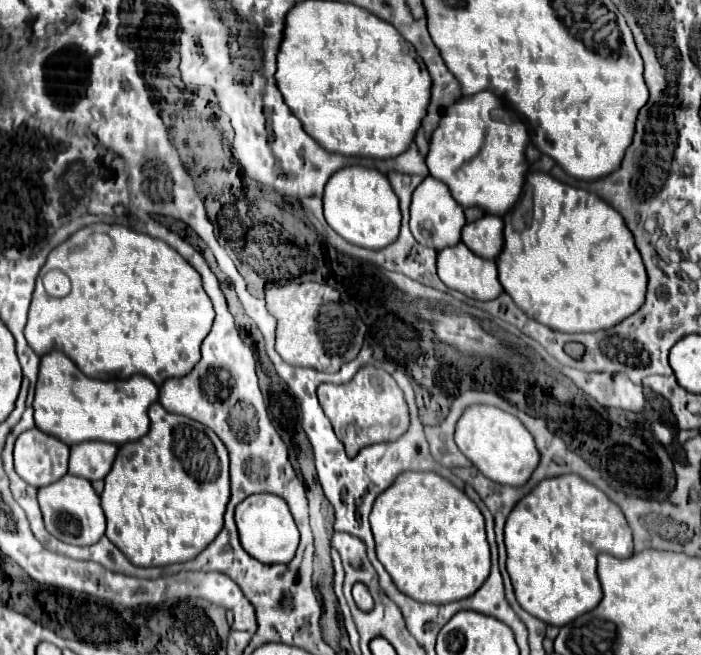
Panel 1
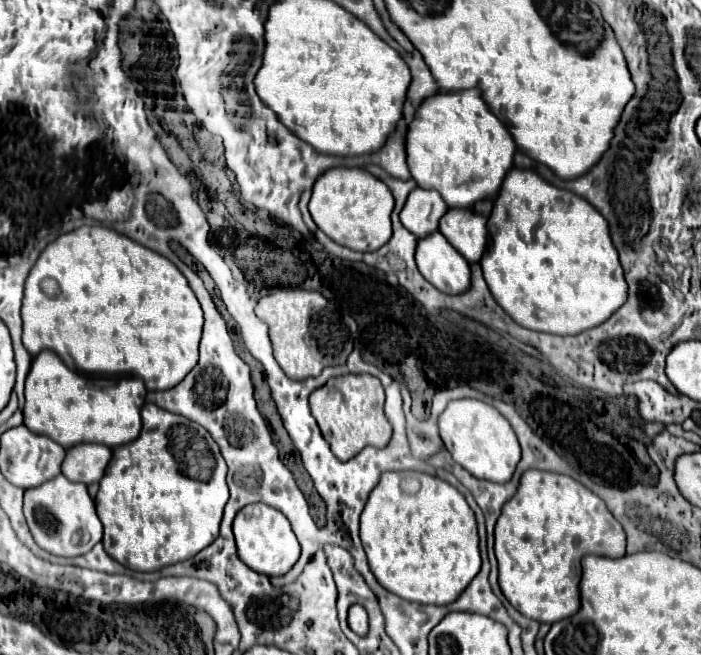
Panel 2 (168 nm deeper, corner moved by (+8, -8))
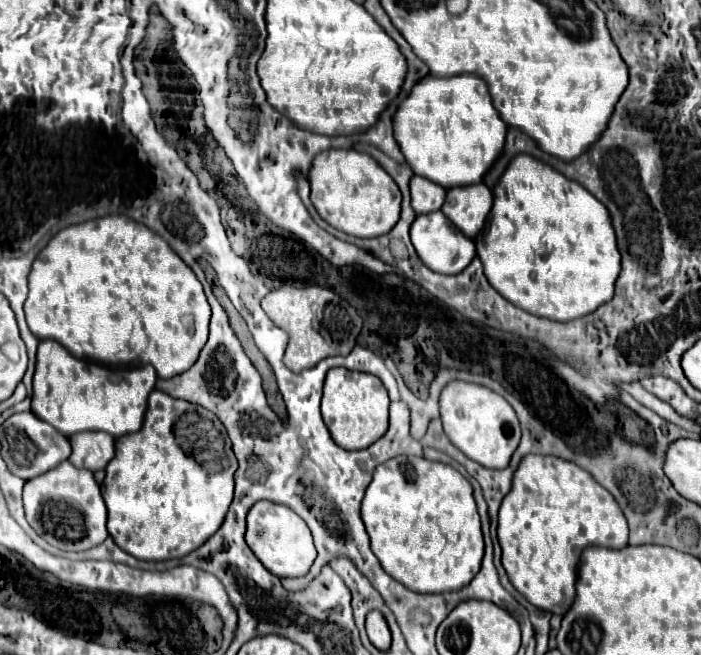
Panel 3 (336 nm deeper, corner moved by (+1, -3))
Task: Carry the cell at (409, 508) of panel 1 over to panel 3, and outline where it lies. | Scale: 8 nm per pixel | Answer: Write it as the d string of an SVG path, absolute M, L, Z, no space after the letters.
M403 455L385 461L373 475L361 505L361 517L371 537L371 551L381 567L415 593L449 593L465 587L481 569L483 533L469 481L453 467L423 457Z

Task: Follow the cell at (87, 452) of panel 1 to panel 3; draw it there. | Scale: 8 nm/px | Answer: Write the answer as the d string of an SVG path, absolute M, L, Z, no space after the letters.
M75 433L69 441L73 447L69 461L77 469L103 471L115 457L115 439L109 433Z

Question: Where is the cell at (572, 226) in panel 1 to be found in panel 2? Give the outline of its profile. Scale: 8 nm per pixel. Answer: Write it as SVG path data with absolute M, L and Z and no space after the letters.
M508 170L490 214L490 242L480 258L484 280L494 300L520 326L548 334L580 334L606 322L626 298L626 280L618 260L618 252L610 240L608 222L584 198L568 190L560 190L542 180L532 170Z

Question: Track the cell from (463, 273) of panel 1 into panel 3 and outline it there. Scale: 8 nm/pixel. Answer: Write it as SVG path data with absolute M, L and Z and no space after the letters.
M439 211L431 213L431 217L417 217L411 225L411 241L419 255L419 259L435 273L457 275L461 273L475 257L475 243L467 239L451 221Z

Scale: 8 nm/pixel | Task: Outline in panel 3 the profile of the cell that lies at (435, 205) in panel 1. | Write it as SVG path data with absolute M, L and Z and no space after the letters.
M415 175L411 179L411 207L417 215L439 211L445 201L445 193L447 191L441 185L435 185L433 181L427 181L425 177Z

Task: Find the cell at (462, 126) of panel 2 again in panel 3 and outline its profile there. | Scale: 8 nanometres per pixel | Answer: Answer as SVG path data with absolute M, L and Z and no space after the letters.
M435 75L423 77L423 81L419 81L413 87L411 95L399 105L399 111L393 117L393 127L401 153L405 155L405 161L413 169L413 173L427 177L429 181L445 189L481 183L485 173L503 153L507 137L507 125L491 103L487 83L475 75L457 75L447 79L439 79Z

